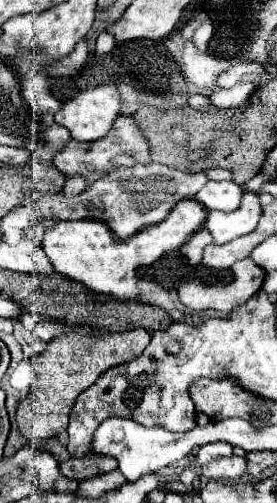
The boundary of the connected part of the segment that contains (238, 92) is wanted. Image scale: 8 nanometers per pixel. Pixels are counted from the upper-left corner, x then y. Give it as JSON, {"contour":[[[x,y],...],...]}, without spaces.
{"contour":[[[242,80],[232,88],[216,88],[216,90],[212,90],[208,94],[208,100],[218,108],[238,108],[250,98],[252,92],[254,92],[254,84],[248,82],[248,80]]]}

